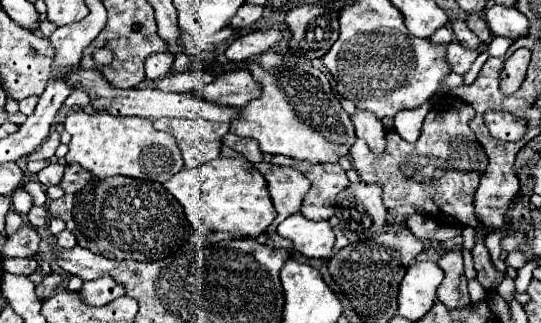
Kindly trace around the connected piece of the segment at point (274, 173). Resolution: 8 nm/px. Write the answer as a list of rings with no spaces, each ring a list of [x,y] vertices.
[[[260,162],[260,164],[254,164],[254,166],[264,174],[266,182],[268,182],[270,198],[272,198],[274,208],[278,212],[276,220],[270,224],[270,230],[268,230],[268,234],[270,234],[268,246],[290,250],[292,248],[290,240],[280,238],[278,232],[276,232],[276,226],[282,220],[286,220],[290,214],[300,212],[302,198],[310,190],[310,182],[308,182],[308,178],[304,174],[300,174],[294,168],[276,166],[276,164],[270,164],[270,162]]]

